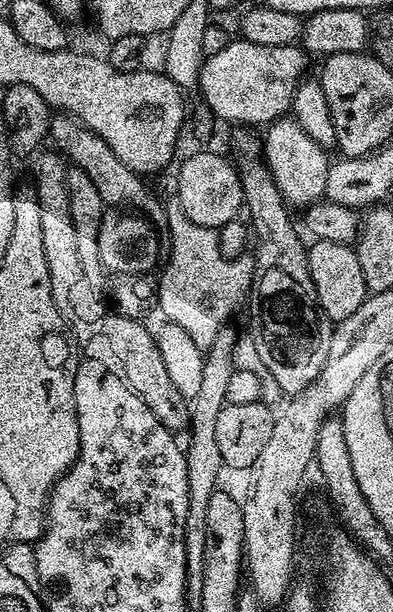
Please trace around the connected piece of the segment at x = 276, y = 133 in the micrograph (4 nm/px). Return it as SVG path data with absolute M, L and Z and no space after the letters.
M281 118L267 125L262 136L262 156L276 183L276 189L282 194L284 203L293 209L303 210L310 204L324 199L326 190L326 174L330 163L329 153L295 118Z

